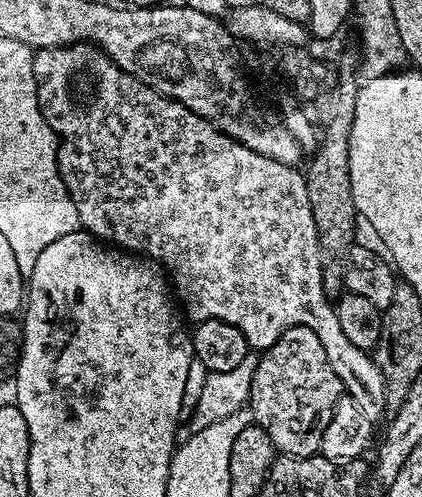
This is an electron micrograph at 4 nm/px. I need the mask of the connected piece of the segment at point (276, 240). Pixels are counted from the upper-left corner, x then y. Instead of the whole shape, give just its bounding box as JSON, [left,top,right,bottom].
[33,43,387,421]

